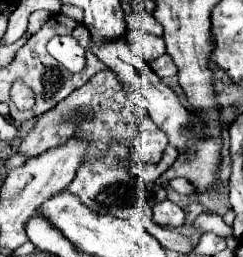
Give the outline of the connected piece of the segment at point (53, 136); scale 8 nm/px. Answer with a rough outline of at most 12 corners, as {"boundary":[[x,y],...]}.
{"boundary":[[110,70],[94,74],[38,116],[18,152],[34,158],[70,138],[112,144],[132,166],[168,146],[150,114],[126,98]]}

